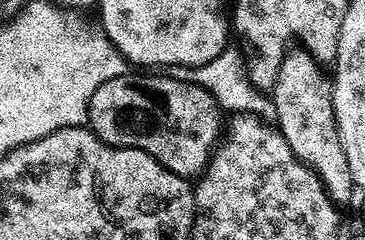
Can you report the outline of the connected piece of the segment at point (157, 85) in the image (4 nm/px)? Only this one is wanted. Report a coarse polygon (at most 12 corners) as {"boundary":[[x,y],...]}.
{"boundary":[[161,72],[95,88],[88,125],[193,180],[223,134],[212,92]]}

